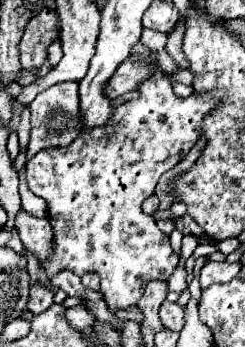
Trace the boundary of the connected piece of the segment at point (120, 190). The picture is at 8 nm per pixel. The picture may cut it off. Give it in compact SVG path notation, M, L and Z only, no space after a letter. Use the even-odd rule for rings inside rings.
M139 41L129 57L143 57L151 65L149 79L137 87L139 97L119 105L105 125L81 133L67 147L41 149L27 163L29 189L45 199L53 227L53 253L43 265L47 279L65 269L79 277L97 273L109 311L135 305L149 281L169 279L177 267L179 255L171 249L169 235L141 211L141 203L153 195L159 177L191 151L201 137L203 117L225 95L215 89L179 99L165 71L157 67L155 51Z

